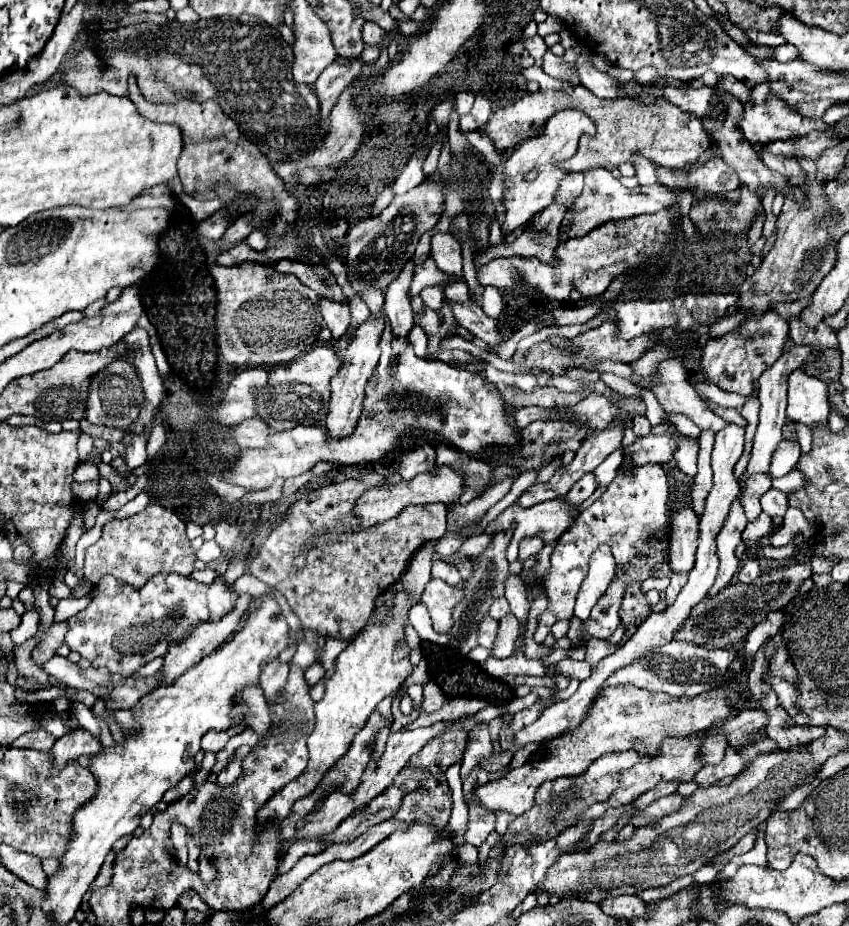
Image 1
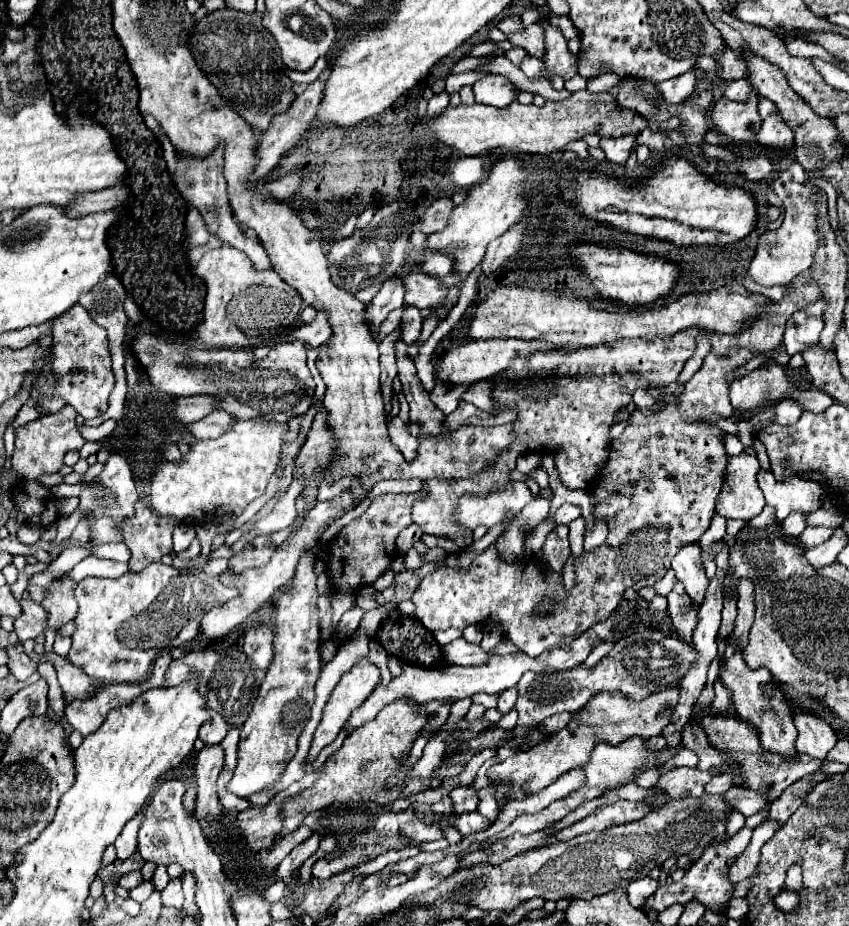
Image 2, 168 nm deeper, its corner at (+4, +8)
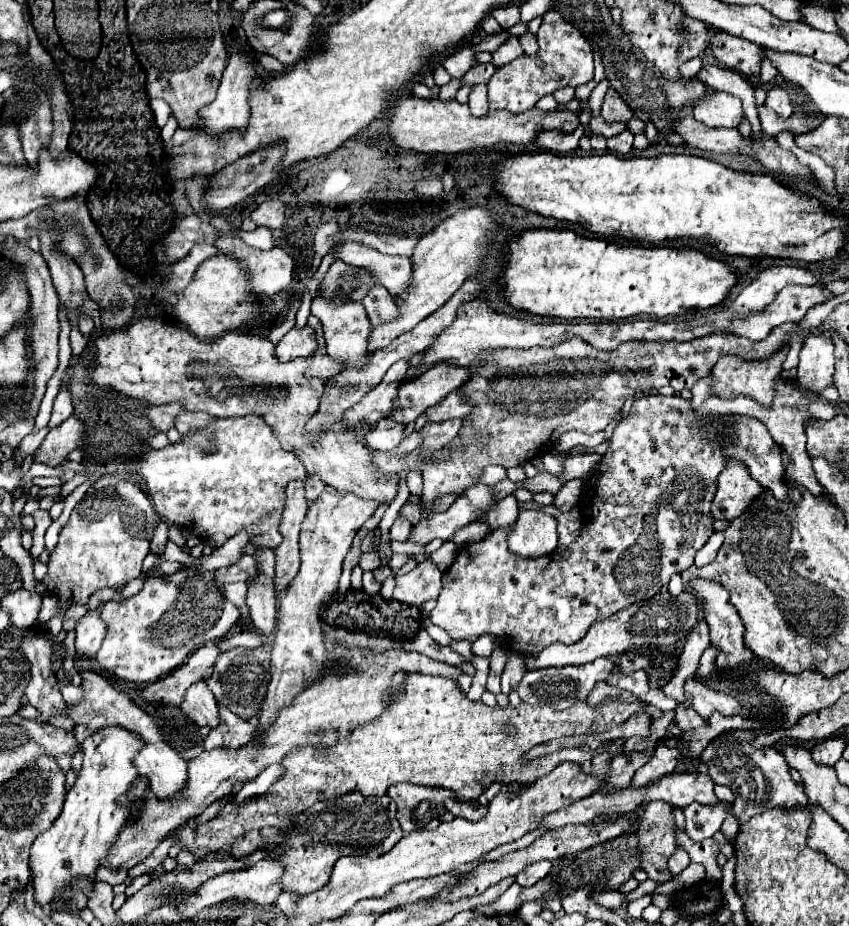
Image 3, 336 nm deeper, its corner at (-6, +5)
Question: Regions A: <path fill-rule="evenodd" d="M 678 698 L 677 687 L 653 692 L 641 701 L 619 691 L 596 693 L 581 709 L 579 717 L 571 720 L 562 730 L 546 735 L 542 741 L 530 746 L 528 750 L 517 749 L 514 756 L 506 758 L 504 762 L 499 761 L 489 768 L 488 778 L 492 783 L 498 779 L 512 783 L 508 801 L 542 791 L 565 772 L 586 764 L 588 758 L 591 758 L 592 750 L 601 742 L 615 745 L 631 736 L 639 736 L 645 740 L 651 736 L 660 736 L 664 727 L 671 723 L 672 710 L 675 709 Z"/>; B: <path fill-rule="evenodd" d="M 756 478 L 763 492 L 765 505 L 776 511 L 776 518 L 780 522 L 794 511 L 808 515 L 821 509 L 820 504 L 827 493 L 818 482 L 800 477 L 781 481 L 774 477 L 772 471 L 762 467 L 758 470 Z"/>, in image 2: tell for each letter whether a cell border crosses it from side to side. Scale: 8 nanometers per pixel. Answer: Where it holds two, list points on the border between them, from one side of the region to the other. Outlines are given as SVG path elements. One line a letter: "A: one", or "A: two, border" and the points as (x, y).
A: one
B: one

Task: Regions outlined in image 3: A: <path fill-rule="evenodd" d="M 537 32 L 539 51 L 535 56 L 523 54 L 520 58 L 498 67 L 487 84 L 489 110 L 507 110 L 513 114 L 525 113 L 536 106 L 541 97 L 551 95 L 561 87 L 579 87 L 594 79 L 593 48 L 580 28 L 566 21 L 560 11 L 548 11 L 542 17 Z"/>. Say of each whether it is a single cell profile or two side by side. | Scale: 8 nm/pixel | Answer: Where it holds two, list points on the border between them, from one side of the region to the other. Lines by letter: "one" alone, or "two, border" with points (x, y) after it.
A: one

